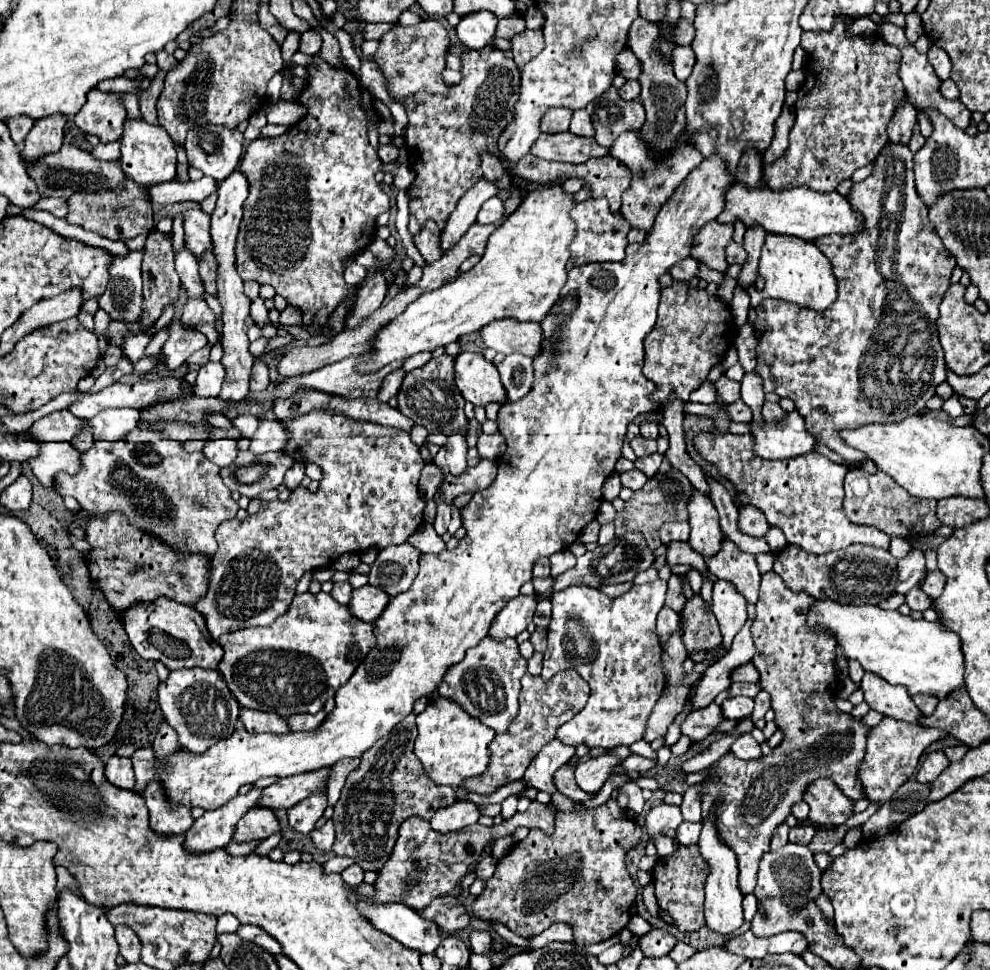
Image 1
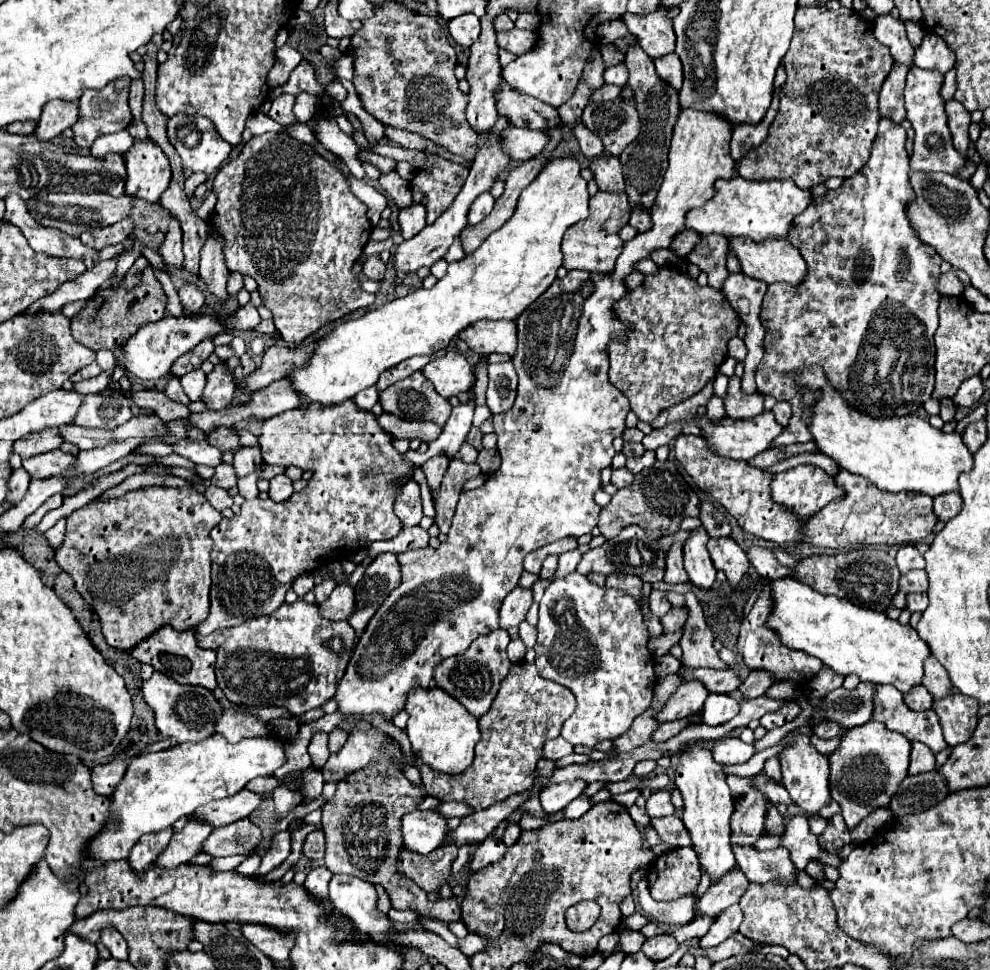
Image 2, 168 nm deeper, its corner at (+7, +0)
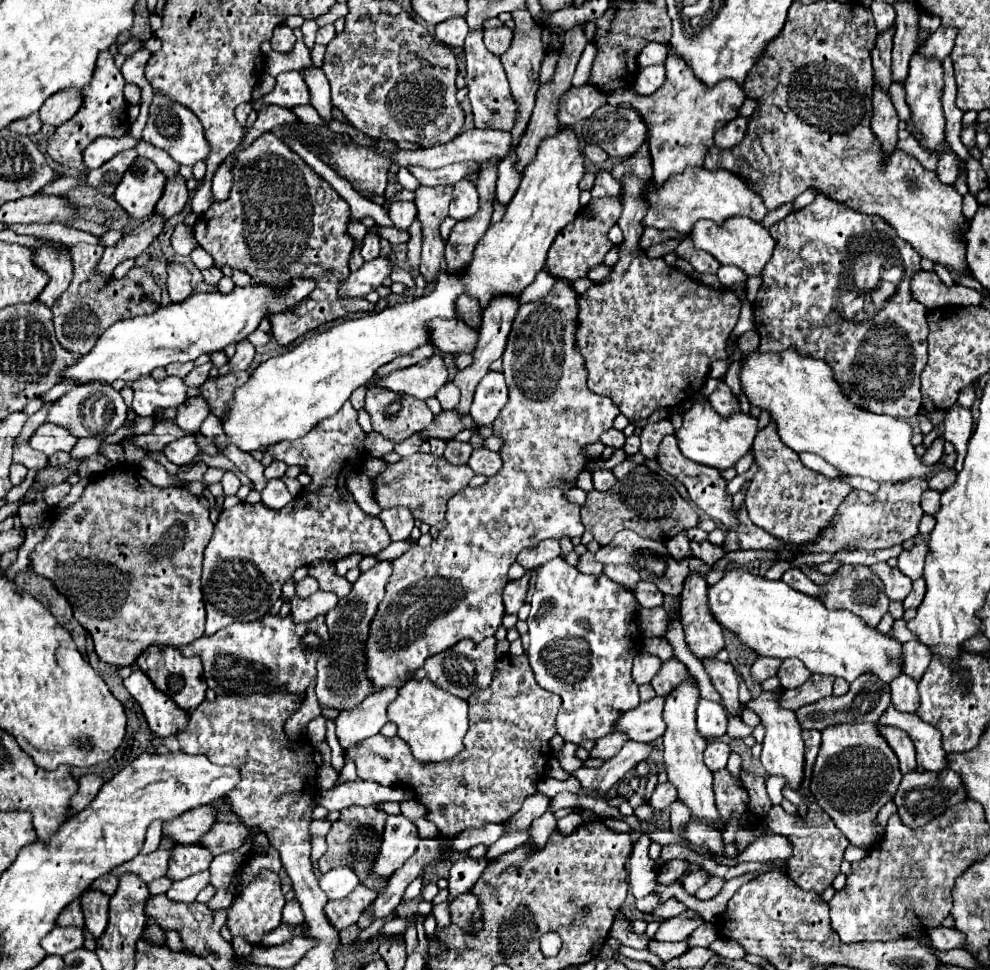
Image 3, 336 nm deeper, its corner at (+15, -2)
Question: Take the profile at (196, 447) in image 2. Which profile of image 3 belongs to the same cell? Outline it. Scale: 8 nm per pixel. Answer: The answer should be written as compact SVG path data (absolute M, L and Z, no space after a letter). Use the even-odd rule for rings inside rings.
M184 436L180 440L174 440L172 444L168 444L164 448L164 454L170 462L174 462L176 466L184 466L188 464L196 454L198 454L198 446L194 442L194 436Z

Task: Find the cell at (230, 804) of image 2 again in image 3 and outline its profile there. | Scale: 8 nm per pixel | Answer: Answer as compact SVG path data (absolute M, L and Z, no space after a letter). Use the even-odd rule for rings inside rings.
M200 806L164 822L164 836L174 844L196 844L204 832L216 822L216 810L210 806Z

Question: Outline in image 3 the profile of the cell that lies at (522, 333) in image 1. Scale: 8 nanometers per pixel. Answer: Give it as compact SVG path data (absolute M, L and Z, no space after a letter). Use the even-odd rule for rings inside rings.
M432 320L428 324L430 344L440 352L474 352L478 332L472 332L460 320Z

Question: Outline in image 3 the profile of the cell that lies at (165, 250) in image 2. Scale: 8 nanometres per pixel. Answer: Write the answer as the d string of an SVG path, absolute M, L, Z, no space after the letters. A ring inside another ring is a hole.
M176 172L176 176L166 182L166 190L164 196L160 198L160 204L156 204L156 212L164 214L166 218L172 218L184 208L186 200L188 200L186 180L180 176L180 172Z

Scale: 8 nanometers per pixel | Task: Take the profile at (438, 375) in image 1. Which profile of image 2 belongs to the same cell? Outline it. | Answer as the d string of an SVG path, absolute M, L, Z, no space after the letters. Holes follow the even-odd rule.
M418 370L410 378L402 380L384 390L384 402L380 394L380 404L384 412L390 412L404 420L430 420L438 426L444 426L452 414L452 406L446 398L442 398L432 382L424 378L424 372Z

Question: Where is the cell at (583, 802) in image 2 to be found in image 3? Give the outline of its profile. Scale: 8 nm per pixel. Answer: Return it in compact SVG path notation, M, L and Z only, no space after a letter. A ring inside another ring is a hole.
M572 812L557 820L556 829L558 829L563 835L568 836L582 825L583 822L580 814Z

